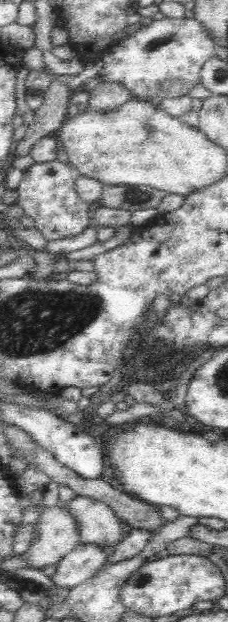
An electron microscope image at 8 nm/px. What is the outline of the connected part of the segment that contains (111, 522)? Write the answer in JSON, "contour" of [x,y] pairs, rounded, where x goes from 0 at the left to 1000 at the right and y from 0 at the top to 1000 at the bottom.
{"contour":[[[320,797],[294,807],[263,807],[276,818],[329,834],[346,865],[373,875],[447,875],[478,886],[531,868],[522,834],[478,812],[377,797]]]}

